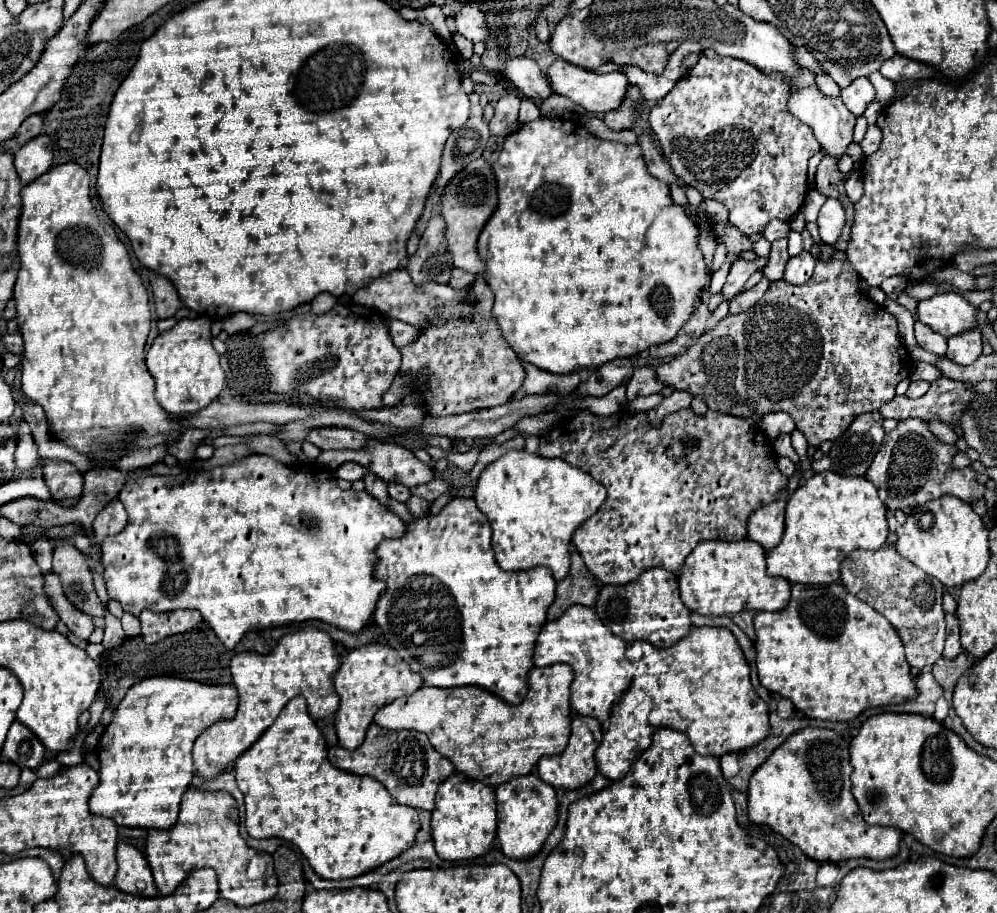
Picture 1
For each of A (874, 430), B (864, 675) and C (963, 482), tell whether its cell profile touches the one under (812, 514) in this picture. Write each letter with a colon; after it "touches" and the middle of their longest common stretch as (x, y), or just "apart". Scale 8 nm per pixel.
A: touches (846, 475)
B: touches (815, 583)
C: touches (876, 489)

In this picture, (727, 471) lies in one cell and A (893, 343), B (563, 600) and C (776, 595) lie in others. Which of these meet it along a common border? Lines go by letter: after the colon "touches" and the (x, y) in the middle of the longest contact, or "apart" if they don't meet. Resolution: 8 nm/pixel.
A: touches (729, 414)
B: touches (585, 563)
C: touches (707, 539)

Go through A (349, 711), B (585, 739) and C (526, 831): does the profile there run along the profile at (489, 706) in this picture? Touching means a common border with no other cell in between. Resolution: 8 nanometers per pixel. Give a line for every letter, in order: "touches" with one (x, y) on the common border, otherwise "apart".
A: touches (395, 699)
B: touches (564, 746)
C: touches (513, 777)

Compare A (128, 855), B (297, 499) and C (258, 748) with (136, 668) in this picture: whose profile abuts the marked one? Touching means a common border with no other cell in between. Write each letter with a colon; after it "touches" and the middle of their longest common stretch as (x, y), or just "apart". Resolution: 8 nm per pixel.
A: apart
B: touches (220, 640)
C: apart

